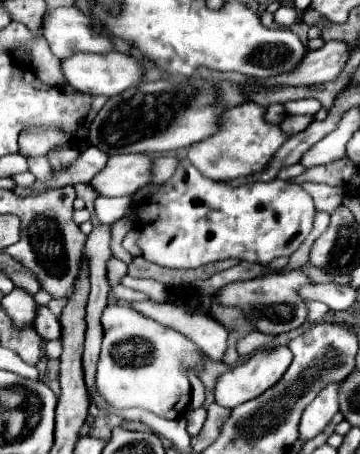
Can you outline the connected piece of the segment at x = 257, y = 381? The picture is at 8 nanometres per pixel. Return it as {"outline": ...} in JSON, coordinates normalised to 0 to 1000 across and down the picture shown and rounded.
{"outline":[[[792,760],[764,764],[764,769],[725,769],[719,778],[703,778],[686,800],[647,808],[608,830],[603,852],[597,852],[597,883],[619,896],[647,901],[692,879],[719,874],[725,866],[736,866],[747,852],[758,852],[786,830],[792,813],[808,804],[808,795],[814,795],[814,782]]]}

